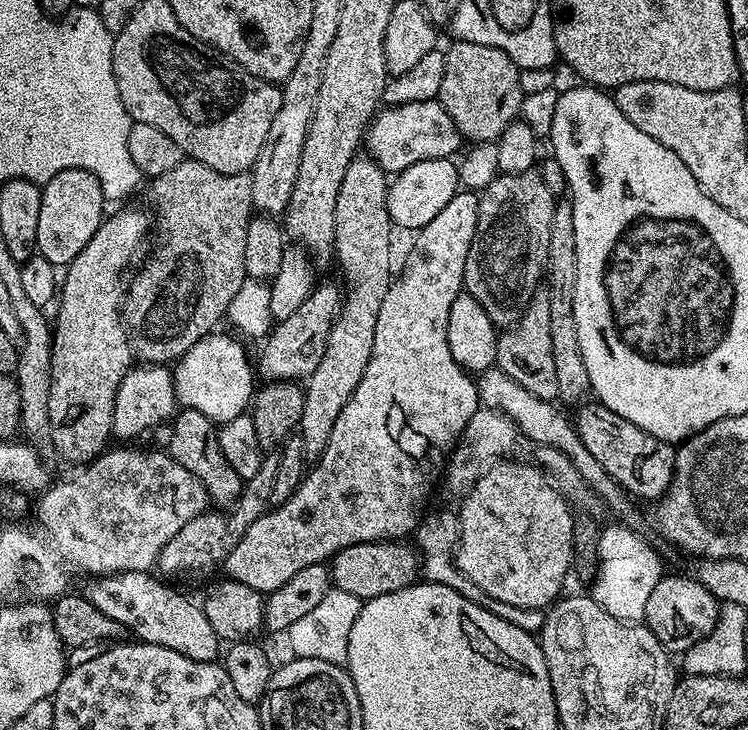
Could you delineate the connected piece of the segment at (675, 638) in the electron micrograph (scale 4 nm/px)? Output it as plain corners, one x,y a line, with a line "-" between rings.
665,575
650,593
643,623
669,653
683,654
715,631
721,609
716,595
699,578

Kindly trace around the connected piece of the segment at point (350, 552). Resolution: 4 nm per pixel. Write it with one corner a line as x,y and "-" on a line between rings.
400,538
381,540
370,544
355,544
335,553
330,561
335,587
341,588
346,594
354,594
363,602
417,583
419,576
416,575
422,572
422,556
416,553
414,545
404,543
408,542

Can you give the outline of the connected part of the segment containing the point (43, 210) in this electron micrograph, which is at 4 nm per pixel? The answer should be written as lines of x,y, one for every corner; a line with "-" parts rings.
71,168
50,178
40,193
38,210
38,238
34,248
41,256
57,266
67,266
81,254
87,243
94,238
101,221
106,216
106,201
96,176
82,170

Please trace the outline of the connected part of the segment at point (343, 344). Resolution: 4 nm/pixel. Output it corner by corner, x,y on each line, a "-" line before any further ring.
356,154
346,166
346,172
342,178
342,184
338,186
336,202
336,256
341,264
348,268
348,280
352,283
352,293
347,293
346,303
338,317
338,321
332,326
332,333
328,339
326,354
322,356
322,362
312,371
312,375
306,380
306,393
304,395
304,409
300,419
299,433
304,439
304,451
308,454
319,454
324,451
326,442
330,438
330,430
342,414
346,402
354,394
366,366
370,362
370,354
374,348
374,326
378,322
378,310
380,300
388,292
390,275
388,276
388,190
389,177
383,168
371,155

